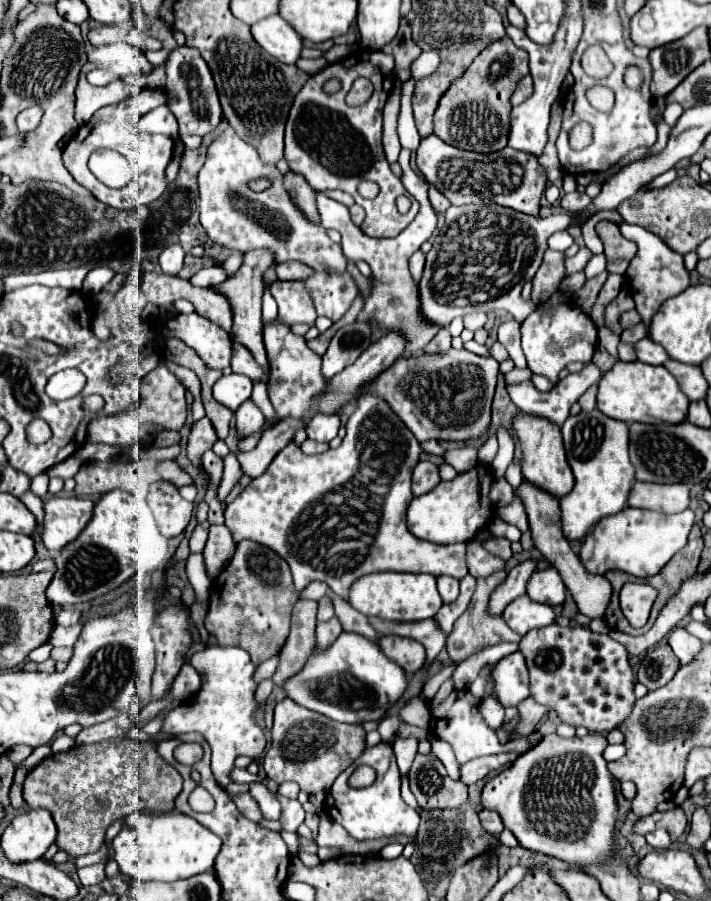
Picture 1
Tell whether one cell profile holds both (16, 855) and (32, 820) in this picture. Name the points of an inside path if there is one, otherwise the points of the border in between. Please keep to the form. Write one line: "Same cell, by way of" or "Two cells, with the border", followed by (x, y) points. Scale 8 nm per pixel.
Same cell, by way of (24, 835)

